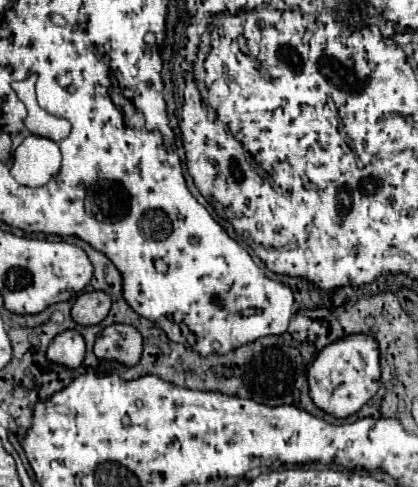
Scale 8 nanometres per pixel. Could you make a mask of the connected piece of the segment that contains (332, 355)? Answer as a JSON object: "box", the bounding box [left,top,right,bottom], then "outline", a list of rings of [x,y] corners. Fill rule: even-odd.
{"box":[307,335,381,419],"outline":[[[349,335],[324,347],[315,356],[315,363],[307,373],[309,395],[313,403],[337,419],[355,415],[379,389],[381,367],[377,343],[369,335]]]}

